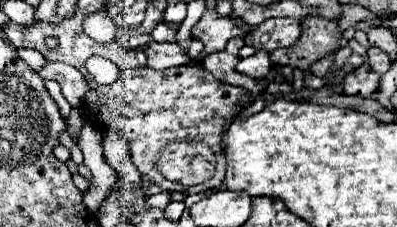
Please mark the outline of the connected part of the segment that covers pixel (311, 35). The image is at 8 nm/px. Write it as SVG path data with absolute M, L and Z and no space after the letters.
M306 16L302 22L302 34L296 40L296 44L288 46L288 48L278 48L274 52L270 52L270 62L272 64L280 64L280 66L292 66L298 68L302 72L312 74L312 64L328 54L334 54L340 48L340 38L342 38L342 30L338 28L338 20L324 20L322 16Z

